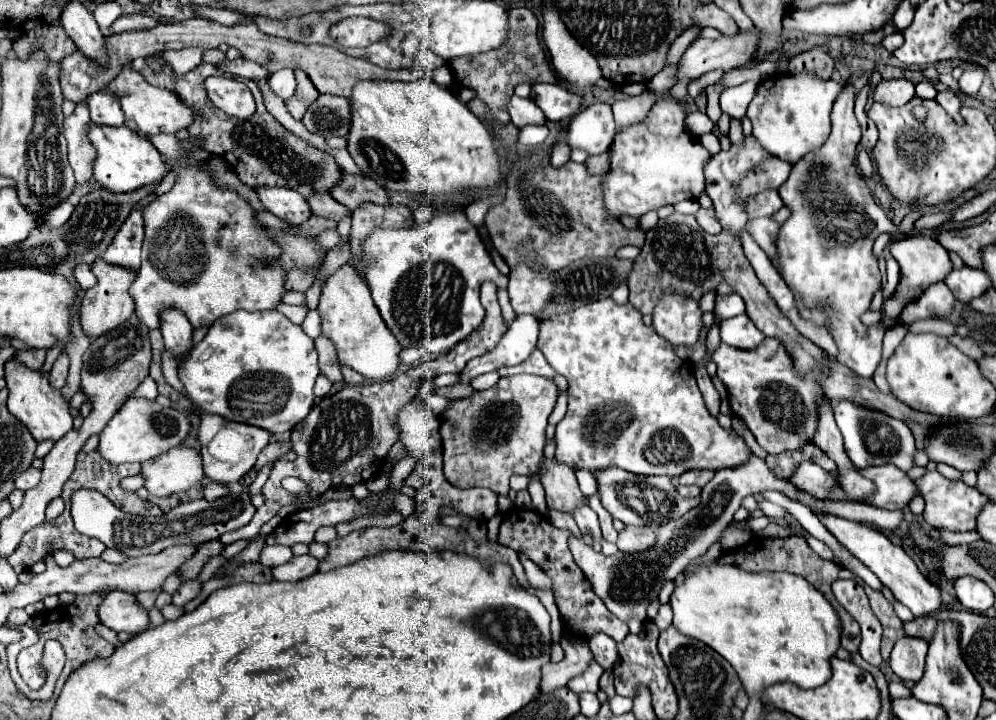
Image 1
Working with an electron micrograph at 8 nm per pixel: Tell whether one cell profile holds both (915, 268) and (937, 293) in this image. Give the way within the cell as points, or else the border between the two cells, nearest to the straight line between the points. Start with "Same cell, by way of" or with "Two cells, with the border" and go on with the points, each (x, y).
Two cells, with the border (900, 320), (902, 310), (906, 304), (909, 304), (909, 301), (914, 301), (917, 297), (920, 297), (929, 285), (944, 281)

